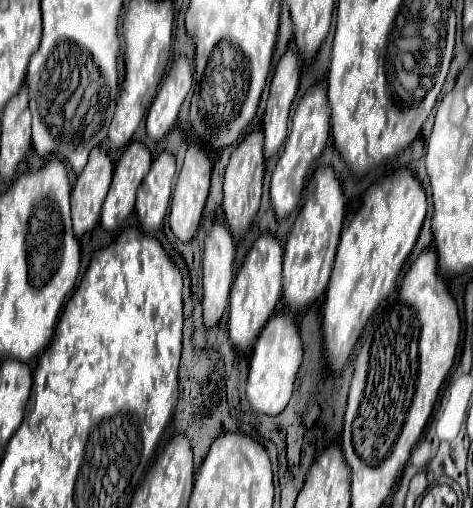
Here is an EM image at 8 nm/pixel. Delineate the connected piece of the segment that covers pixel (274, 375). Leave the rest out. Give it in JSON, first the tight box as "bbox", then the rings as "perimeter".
{"bbox":[247,312,303,416],"perimeter":[[[277,312],[271,316],[267,326],[263,328],[259,340],[253,346],[251,362],[249,362],[249,380],[247,380],[247,400],[255,414],[269,414],[277,416],[285,410],[291,392],[293,382],[299,370],[303,358],[303,346],[297,332],[297,326],[285,312]]]}

